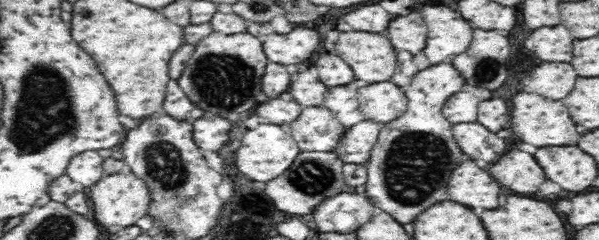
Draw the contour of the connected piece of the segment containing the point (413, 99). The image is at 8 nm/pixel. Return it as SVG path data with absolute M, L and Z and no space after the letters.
M440 63L419 70L412 82L402 87L408 99L404 114L383 124L379 129L377 141L365 163L368 177L362 191L375 207L387 211L399 223L411 223L419 213L423 213L433 203L447 199L447 181L451 177L451 171L461 163L462 151L453 138L453 124L442 114L442 109L446 101L457 93L463 84L463 76L457 72L453 64Z

